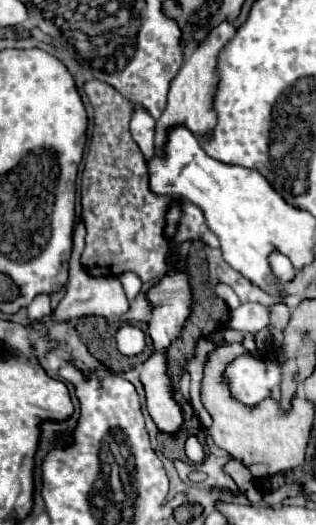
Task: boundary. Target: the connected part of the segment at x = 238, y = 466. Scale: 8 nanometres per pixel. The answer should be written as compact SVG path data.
M241 460L227 462L225 470L233 476L233 480L237 482L239 488L243 488L243 490L251 490L253 488L253 474L251 474L251 470Z

